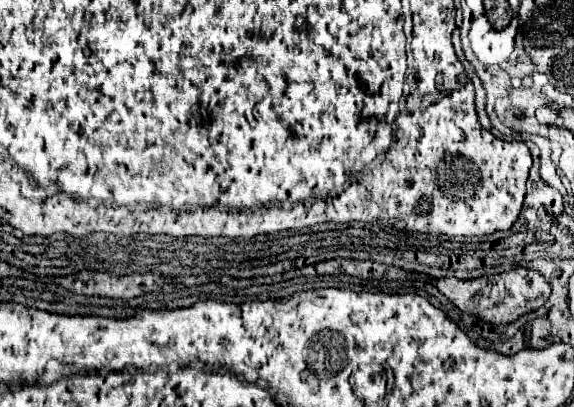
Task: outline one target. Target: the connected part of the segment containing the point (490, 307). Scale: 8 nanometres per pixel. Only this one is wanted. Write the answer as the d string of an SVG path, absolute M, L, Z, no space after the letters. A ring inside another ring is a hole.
M524 267L506 271L500 275L492 275L492 277L470 279L470 281L434 279L432 285L436 285L436 289L444 293L460 311L470 313L488 325L508 325L520 319L522 315L540 309L550 297L548 281L538 271L530 271Z

